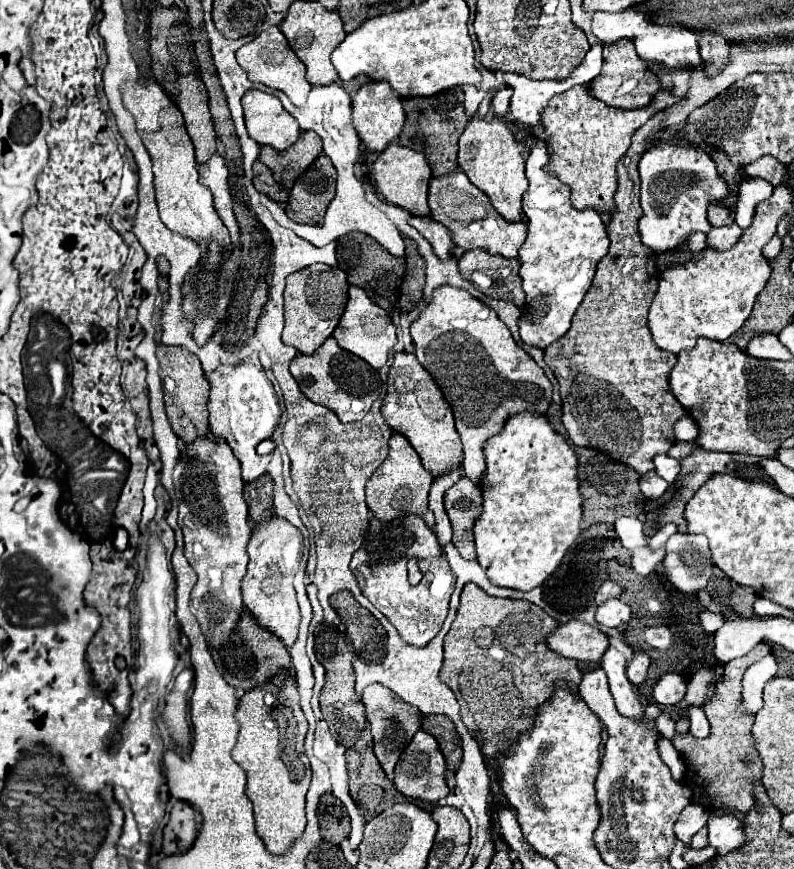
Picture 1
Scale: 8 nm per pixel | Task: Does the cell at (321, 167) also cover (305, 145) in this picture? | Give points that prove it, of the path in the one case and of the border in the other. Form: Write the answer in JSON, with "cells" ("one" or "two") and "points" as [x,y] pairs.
{"cells":"two","points":[[289,191],[293,188],[295,181],[323,153]]}

